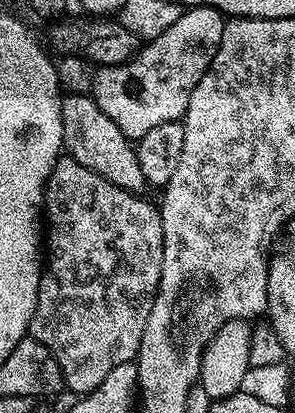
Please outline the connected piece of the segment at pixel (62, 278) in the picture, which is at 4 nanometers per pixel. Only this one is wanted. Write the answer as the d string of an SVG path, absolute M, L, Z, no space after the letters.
M70 157L59 158L45 184L45 270L39 277L37 305L29 335L56 359L66 390L76 391L79 397L96 391L117 365L132 362L139 353L151 305L163 276L160 208L143 197L121 189Z

